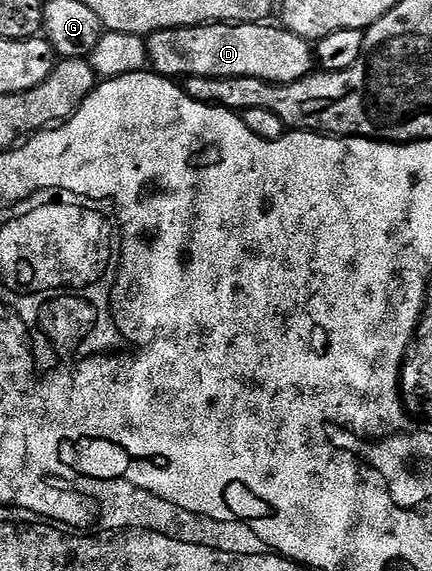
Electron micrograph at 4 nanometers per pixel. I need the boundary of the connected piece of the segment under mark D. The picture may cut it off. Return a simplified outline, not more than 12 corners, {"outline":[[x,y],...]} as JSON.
{"outline":[[203,23],[146,36],[168,77],[292,83],[316,66],[282,26]]}

